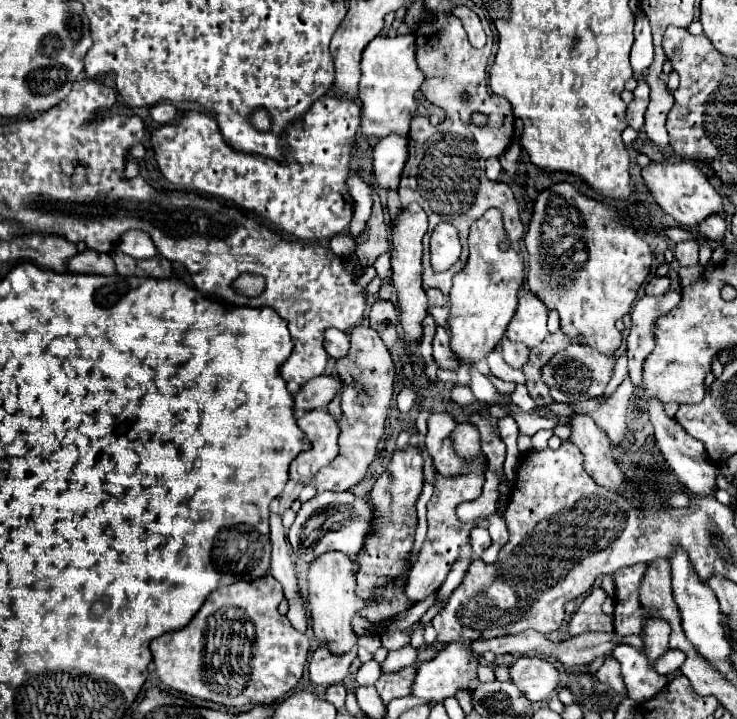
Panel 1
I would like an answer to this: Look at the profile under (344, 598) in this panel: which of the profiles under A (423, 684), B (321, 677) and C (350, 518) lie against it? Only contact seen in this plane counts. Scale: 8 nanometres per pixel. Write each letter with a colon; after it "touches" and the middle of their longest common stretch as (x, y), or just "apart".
A: apart
B: touches (334, 651)
C: touches (331, 551)

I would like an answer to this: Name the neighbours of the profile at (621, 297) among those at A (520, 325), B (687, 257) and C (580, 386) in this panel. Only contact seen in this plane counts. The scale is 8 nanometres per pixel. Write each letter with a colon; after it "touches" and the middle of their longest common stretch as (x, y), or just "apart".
A: touches (538, 298)
B: apart
C: touches (597, 350)

